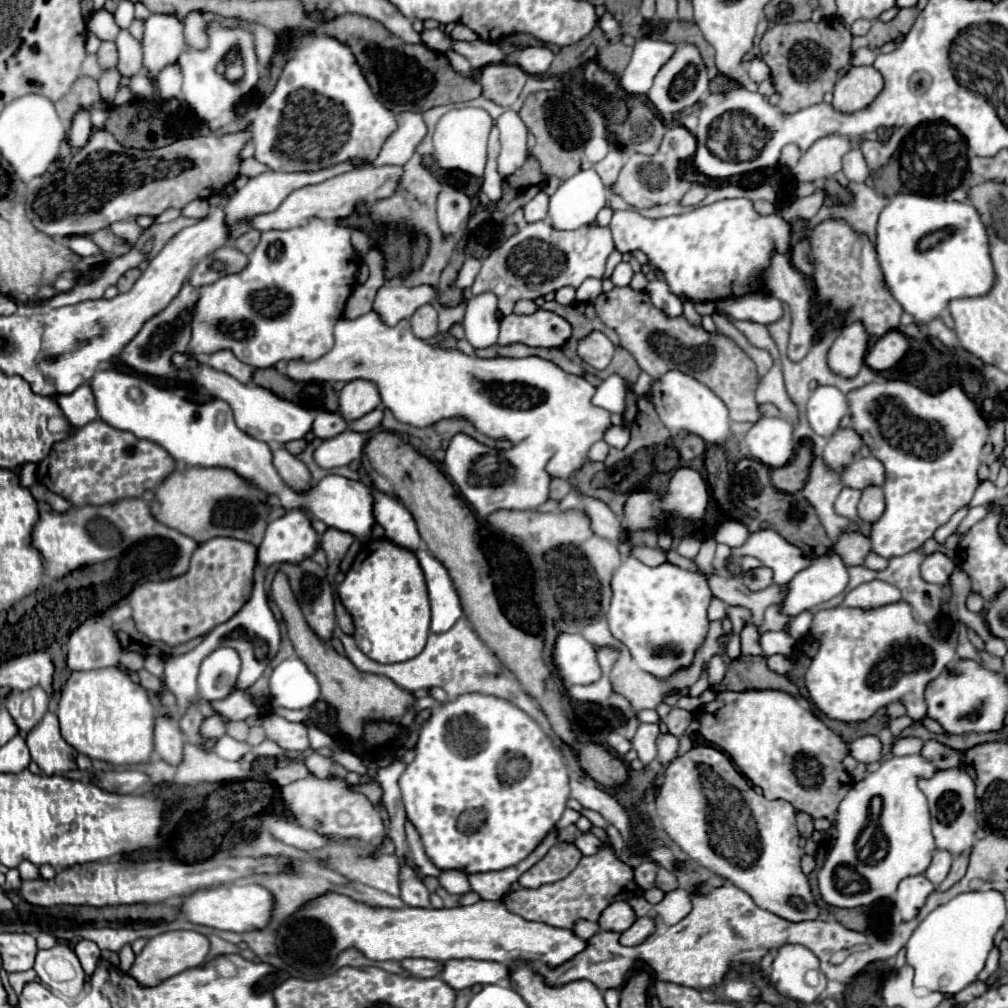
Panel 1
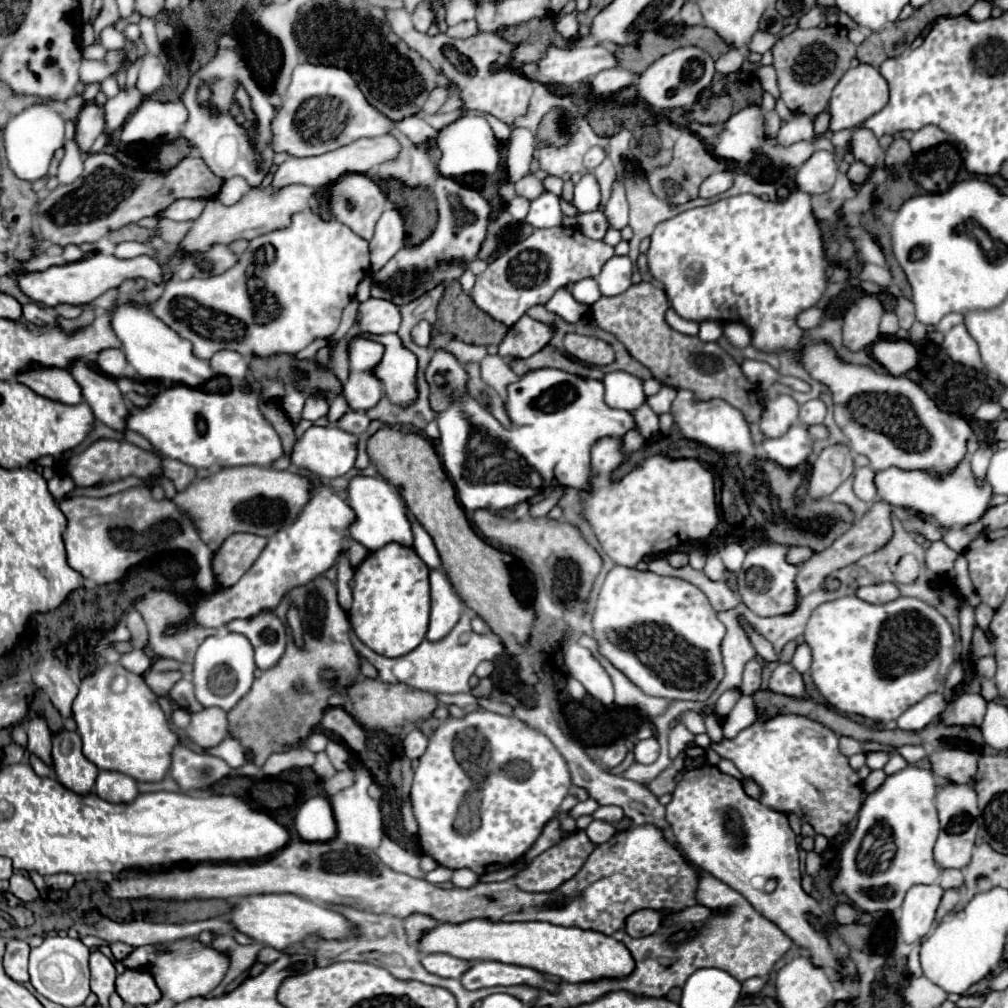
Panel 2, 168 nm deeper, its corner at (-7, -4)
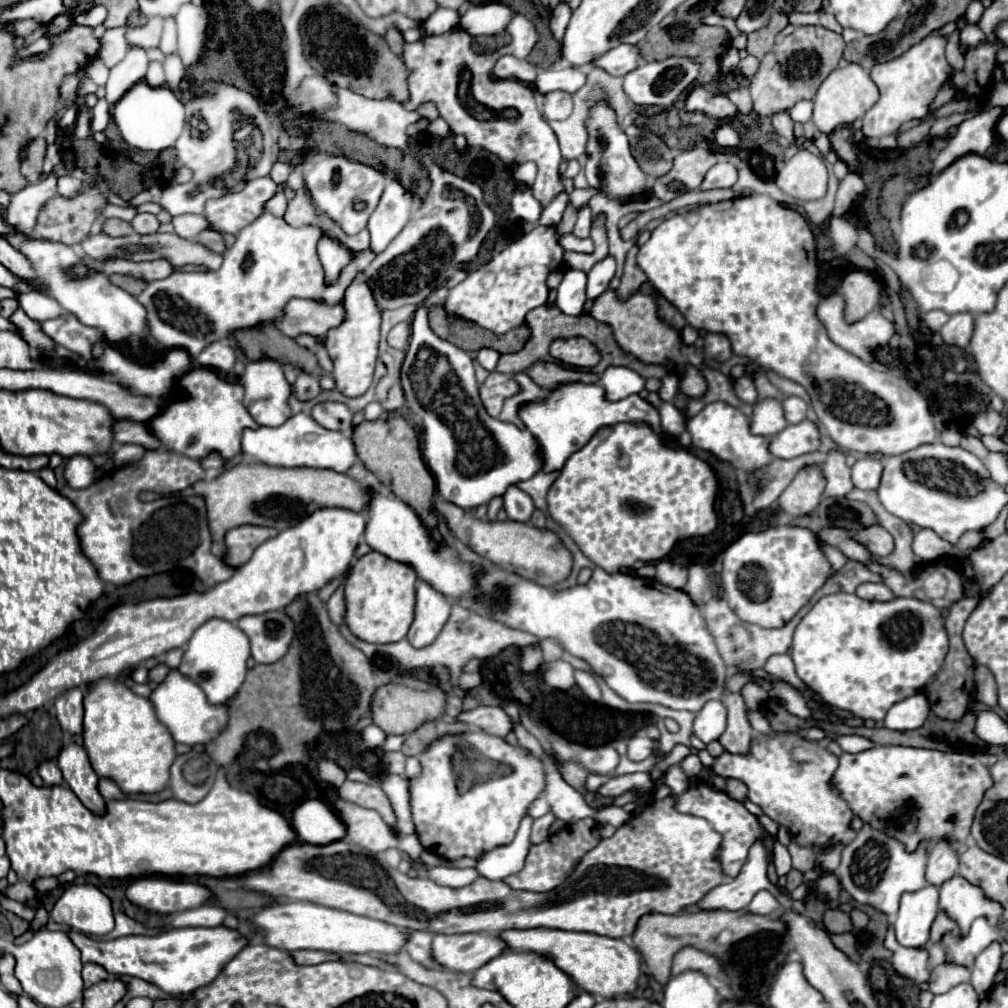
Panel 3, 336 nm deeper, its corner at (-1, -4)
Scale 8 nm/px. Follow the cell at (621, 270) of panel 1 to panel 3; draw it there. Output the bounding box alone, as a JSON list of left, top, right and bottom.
[587,257,615,299]

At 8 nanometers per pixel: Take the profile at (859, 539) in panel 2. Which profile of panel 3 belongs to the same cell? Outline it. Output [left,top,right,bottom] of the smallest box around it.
[853,525,893,557]

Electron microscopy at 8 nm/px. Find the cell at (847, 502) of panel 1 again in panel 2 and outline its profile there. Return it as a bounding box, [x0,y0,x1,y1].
[853,467,877,503]

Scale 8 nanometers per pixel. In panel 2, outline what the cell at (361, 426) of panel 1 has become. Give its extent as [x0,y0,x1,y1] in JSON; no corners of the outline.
[335,411,371,435]

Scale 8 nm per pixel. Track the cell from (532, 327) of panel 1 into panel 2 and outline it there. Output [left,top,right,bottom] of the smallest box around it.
[499,315,553,358]

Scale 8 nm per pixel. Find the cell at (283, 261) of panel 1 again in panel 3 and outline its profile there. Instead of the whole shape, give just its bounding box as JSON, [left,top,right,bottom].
[137,213,375,357]

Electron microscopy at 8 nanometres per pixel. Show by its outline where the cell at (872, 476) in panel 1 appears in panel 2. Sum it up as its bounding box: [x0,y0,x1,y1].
[875,461,991,527]

